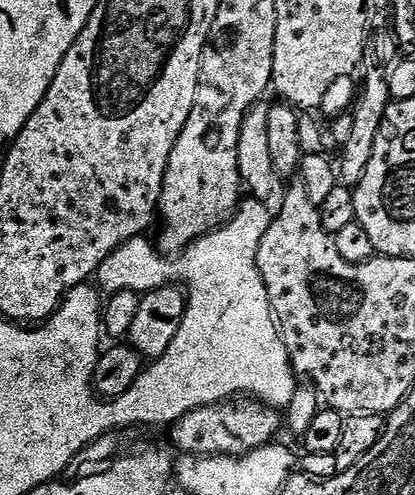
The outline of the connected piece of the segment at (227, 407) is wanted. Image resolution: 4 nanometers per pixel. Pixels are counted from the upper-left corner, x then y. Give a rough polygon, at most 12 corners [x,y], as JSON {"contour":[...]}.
{"contour":[[247,395],[171,426],[193,457],[239,455],[277,440],[282,417]]}

